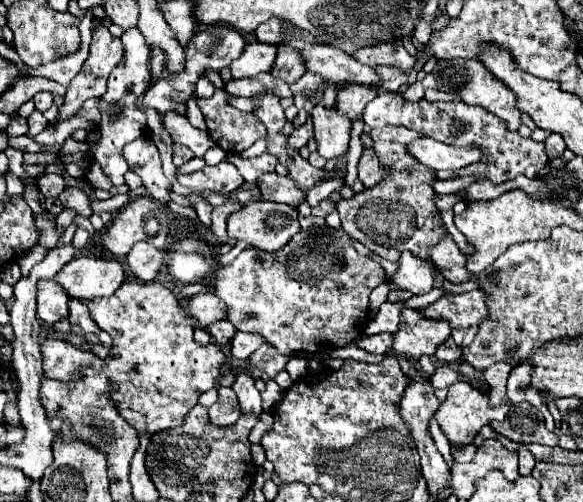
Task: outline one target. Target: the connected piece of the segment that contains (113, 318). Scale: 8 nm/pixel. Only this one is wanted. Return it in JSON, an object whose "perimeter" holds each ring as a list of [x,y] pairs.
{"perimeter":[[[124,280],[122,286],[106,300],[90,300],[88,302],[90,316],[96,324],[108,332],[114,340],[110,348],[110,358],[104,362],[108,366],[108,376],[120,384],[120,396],[126,404],[122,404],[120,414],[126,418],[130,426],[142,432],[160,432],[164,428],[176,428],[184,422],[184,416],[196,406],[198,396],[216,386],[220,366],[228,360],[228,352],[222,346],[208,344],[206,348],[198,346],[192,338],[192,326],[186,320],[182,306],[176,302],[176,296],[164,288],[160,282],[140,282],[140,280]]]}

